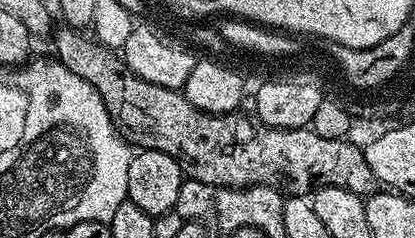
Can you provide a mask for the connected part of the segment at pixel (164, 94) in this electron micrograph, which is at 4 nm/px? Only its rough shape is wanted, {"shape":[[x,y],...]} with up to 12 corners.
{"shape":[[61,27],[56,60],[130,146],[190,181],[378,192],[365,150],[312,127],[204,113]]}

